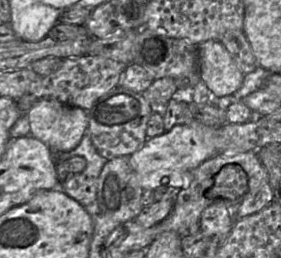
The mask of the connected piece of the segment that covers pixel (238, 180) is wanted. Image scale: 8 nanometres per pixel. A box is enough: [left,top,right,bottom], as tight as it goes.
[206,165,246,201]

